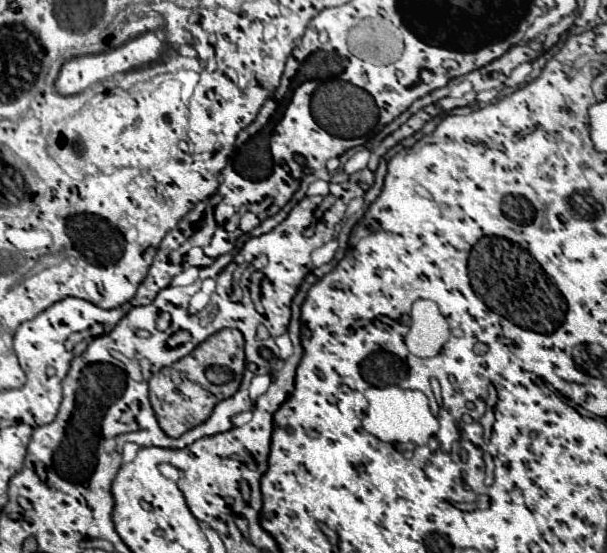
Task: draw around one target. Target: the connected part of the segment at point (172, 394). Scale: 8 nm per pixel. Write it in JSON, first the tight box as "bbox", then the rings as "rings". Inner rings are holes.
{"bbox":[150,329,246,437],"rings":[[[222,329],[200,343],[190,355],[160,369],[150,379],[150,403],[162,431],[170,437],[180,437],[188,429],[204,423],[216,403],[232,397],[242,381],[246,367],[244,337],[238,329]]]}

